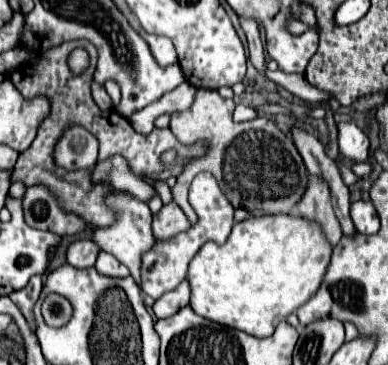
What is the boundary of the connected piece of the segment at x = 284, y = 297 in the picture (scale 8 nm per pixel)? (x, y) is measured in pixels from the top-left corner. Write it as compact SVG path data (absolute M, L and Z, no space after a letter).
M261 215L249 217L233 225L227 243L217 245L213 241L205 243L189 265L189 285L191 285L191 307L197 315L241 329L255 337L269 337L275 327L285 321L293 311L305 305L321 287L331 261L333 247L317 221L309 221L299 215Z

